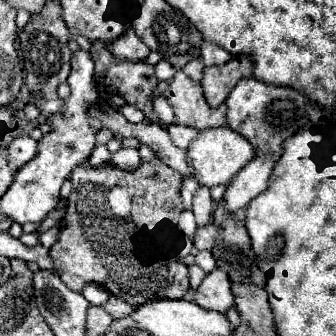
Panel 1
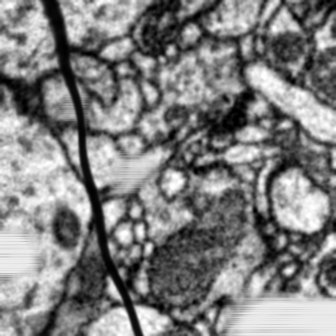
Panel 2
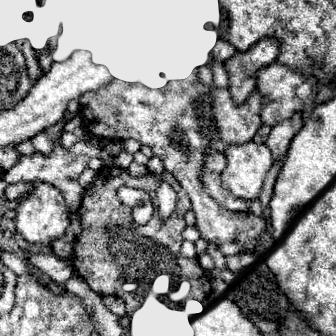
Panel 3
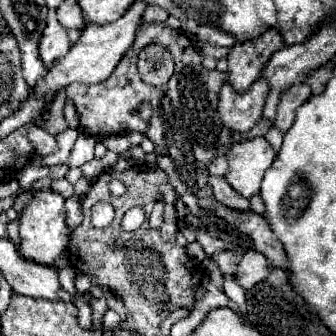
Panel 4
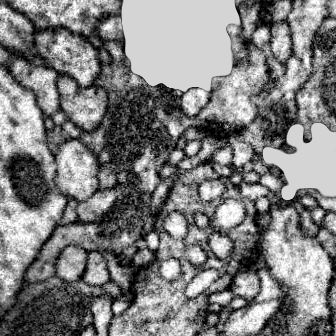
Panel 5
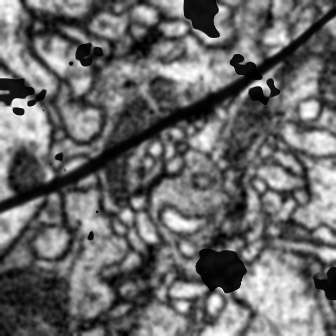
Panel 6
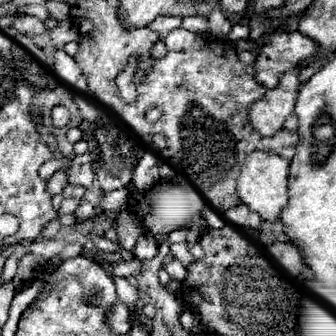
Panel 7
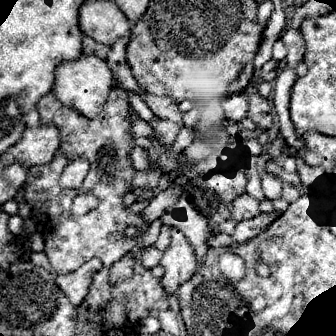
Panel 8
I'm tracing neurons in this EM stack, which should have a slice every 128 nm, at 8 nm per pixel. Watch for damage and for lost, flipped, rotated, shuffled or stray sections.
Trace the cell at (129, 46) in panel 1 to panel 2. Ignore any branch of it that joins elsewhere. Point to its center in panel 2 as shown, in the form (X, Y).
(187, 36)

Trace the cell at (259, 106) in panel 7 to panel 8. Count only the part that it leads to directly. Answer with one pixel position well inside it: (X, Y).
(38, 144)

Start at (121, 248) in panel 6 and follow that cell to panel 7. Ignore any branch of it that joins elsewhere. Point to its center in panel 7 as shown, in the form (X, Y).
(239, 291)

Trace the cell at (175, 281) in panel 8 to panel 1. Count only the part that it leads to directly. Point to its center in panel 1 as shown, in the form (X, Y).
(44, 43)

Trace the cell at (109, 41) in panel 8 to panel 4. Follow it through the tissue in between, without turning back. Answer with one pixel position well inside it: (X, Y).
(255, 267)

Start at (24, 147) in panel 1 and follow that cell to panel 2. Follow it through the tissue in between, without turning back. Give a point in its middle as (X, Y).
(235, 155)

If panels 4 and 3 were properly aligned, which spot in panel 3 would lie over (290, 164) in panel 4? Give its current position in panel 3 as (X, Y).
(297, 170)

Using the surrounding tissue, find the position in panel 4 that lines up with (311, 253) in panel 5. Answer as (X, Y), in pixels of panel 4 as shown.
(24, 253)

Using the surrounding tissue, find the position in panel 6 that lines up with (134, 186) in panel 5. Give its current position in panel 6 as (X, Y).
(126, 172)

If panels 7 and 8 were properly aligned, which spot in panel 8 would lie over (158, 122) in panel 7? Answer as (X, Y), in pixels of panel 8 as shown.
(132, 212)

